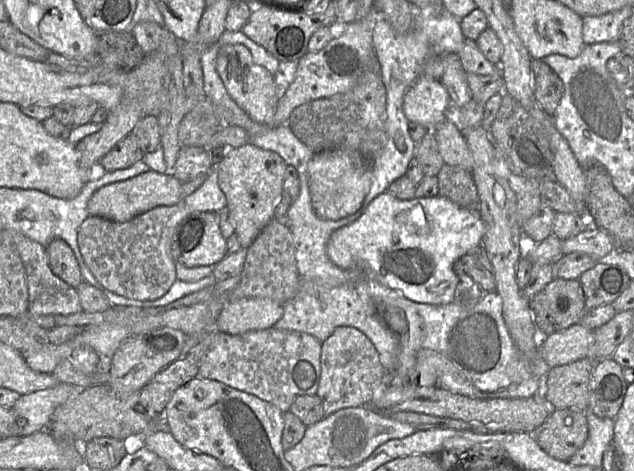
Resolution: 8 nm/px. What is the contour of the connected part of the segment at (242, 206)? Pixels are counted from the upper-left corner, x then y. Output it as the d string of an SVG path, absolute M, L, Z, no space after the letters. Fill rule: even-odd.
M250 143L229 148L218 163L218 183L227 200L235 234L243 248L249 248L262 229L274 218L283 192L287 164L275 152Z

